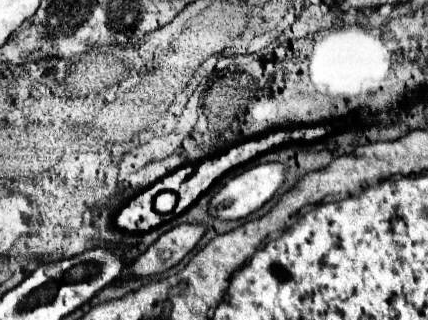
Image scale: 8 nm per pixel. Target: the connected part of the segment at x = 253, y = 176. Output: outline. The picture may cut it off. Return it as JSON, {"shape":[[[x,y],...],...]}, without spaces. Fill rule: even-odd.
{"shape":[[[261,163],[261,165],[253,165],[249,169],[245,169],[243,173],[231,177],[221,191],[211,199],[211,213],[215,217],[221,219],[243,219],[247,215],[251,215],[253,211],[261,209],[277,191],[279,187],[285,183],[287,179],[287,165],[285,163]]]}

